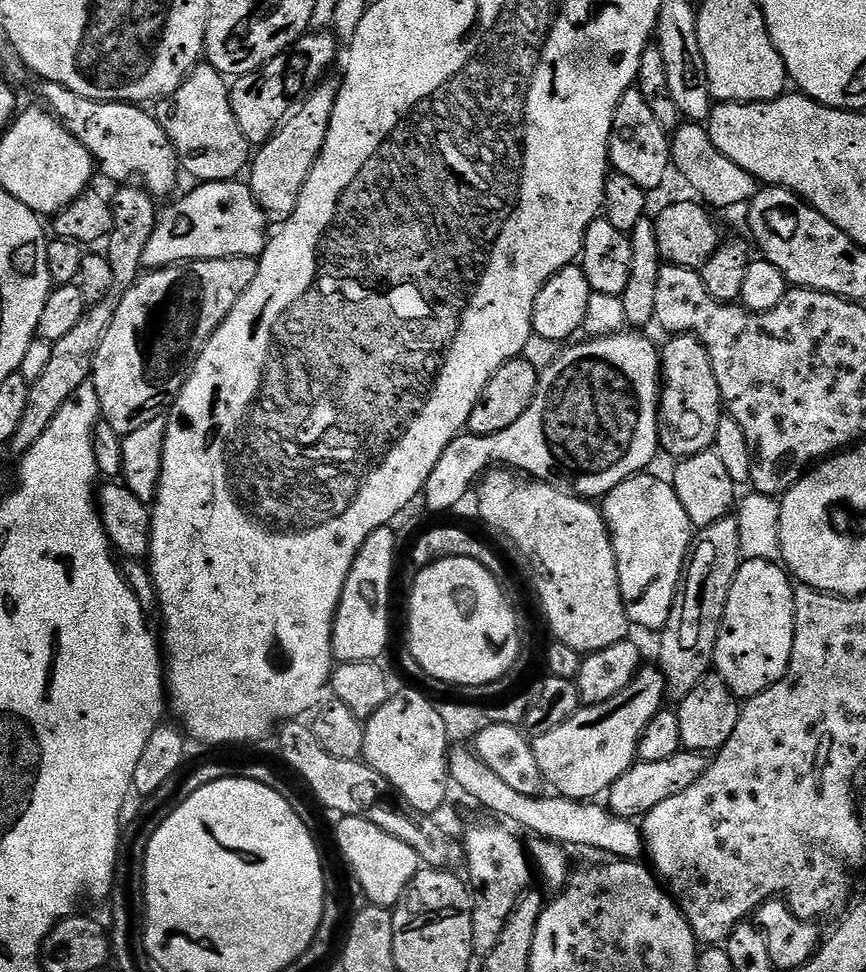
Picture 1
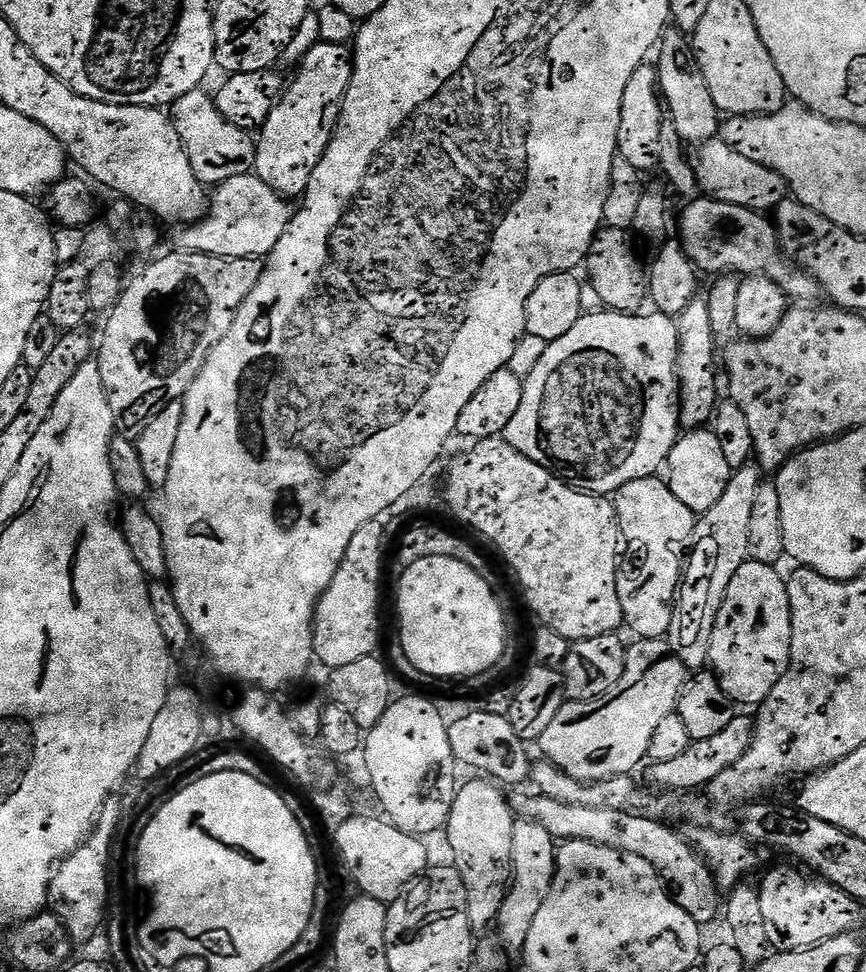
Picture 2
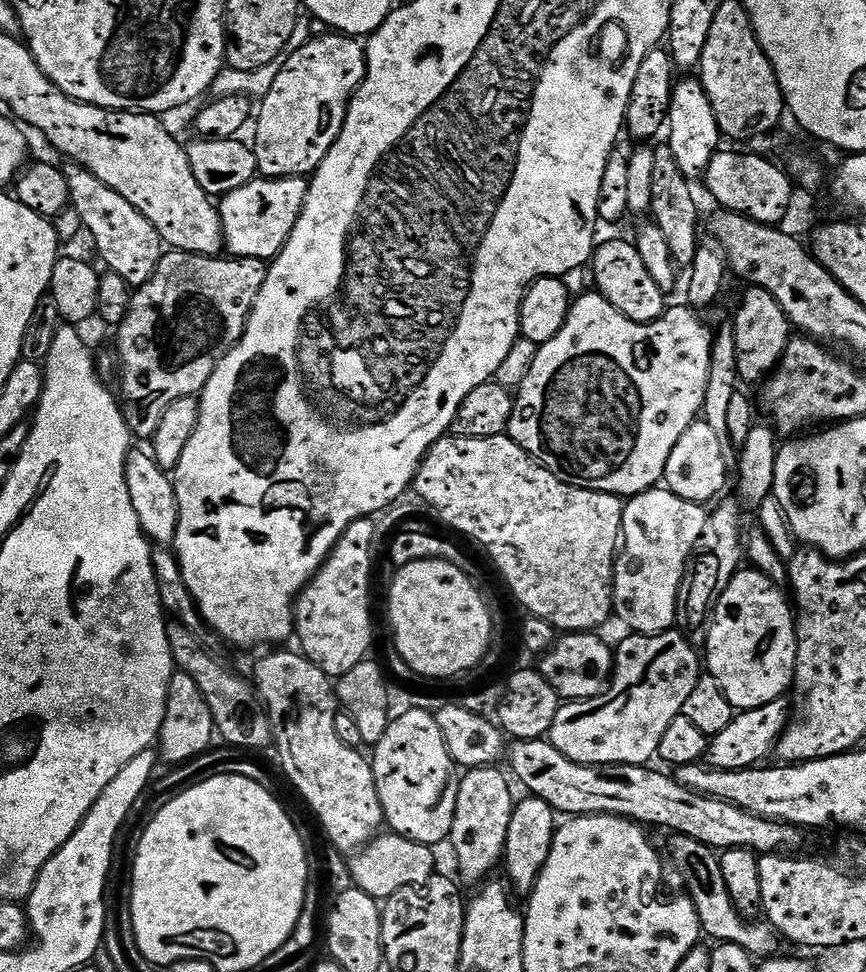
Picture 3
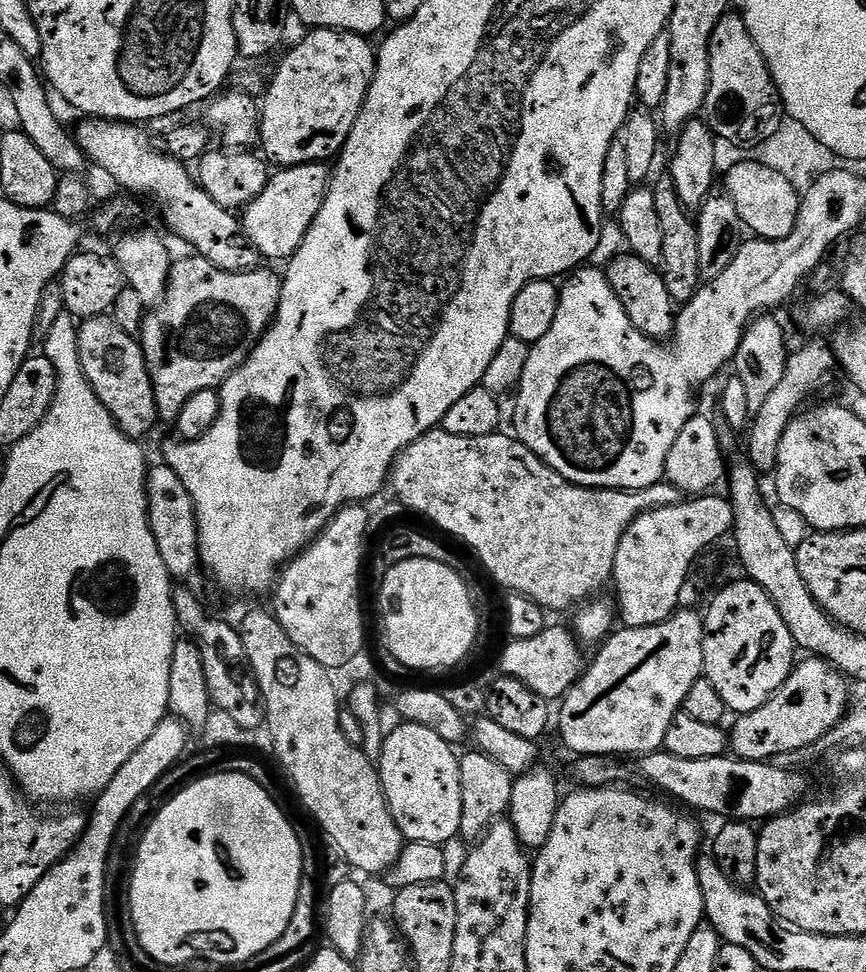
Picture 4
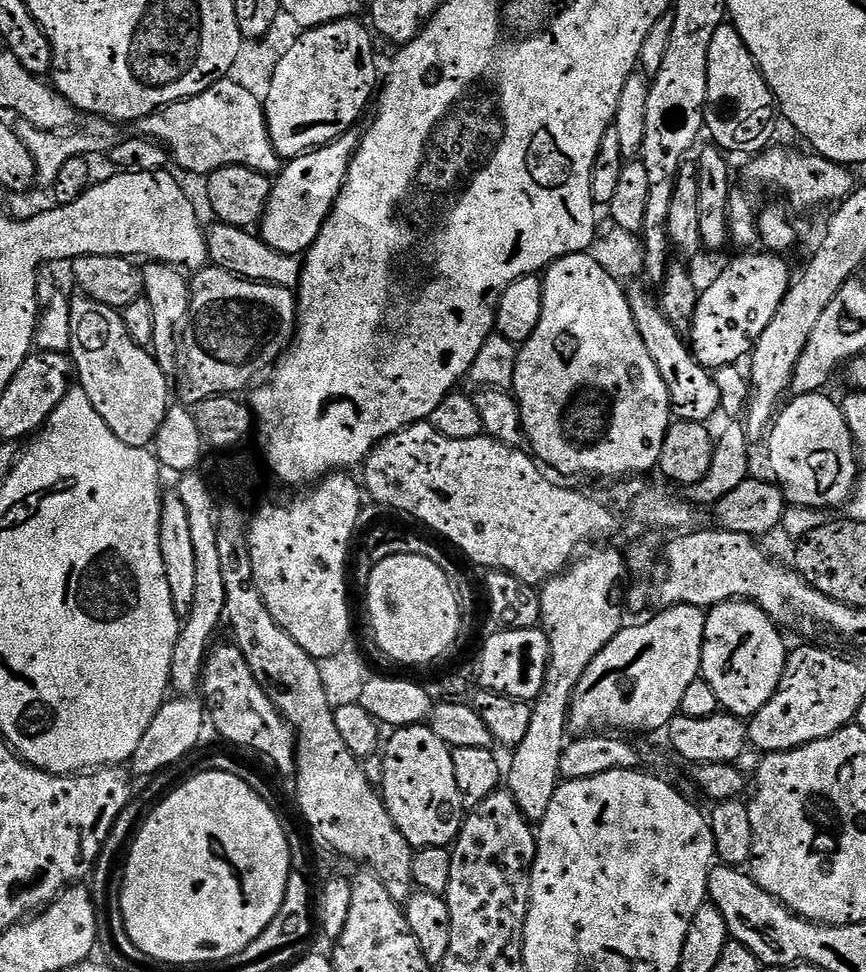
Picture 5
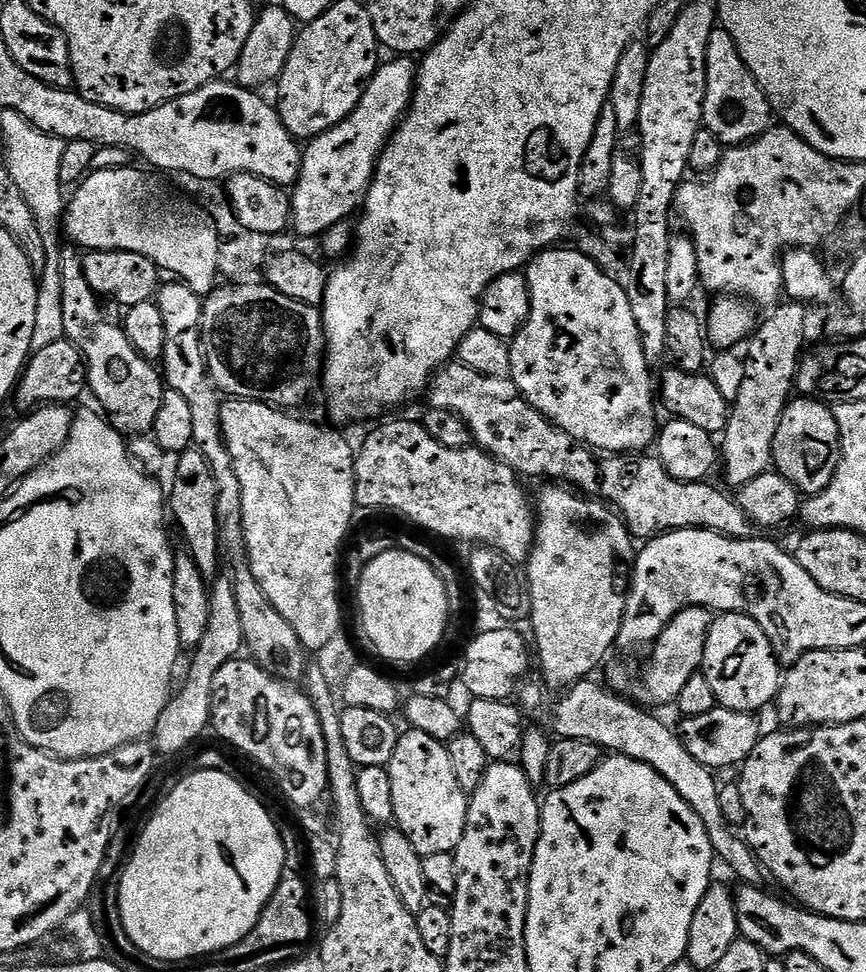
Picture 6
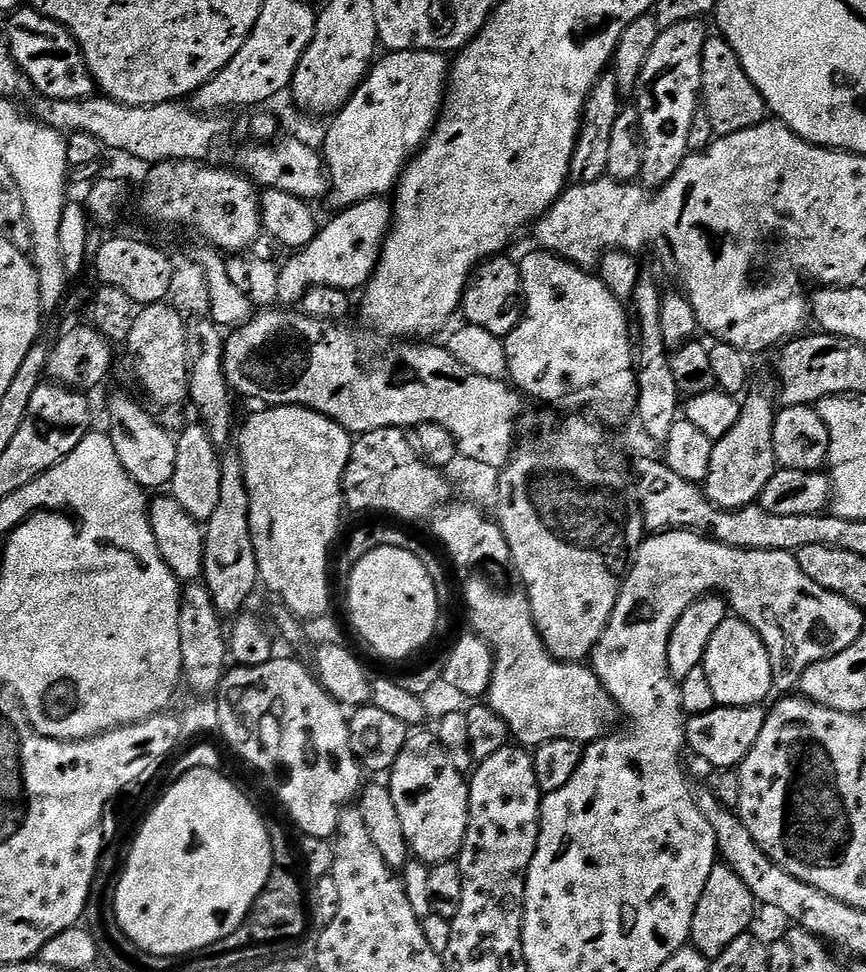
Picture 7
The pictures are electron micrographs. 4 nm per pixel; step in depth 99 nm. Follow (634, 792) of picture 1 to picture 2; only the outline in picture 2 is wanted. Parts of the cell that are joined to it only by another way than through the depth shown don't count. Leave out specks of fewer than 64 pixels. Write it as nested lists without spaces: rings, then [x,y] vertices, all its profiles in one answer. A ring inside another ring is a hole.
[[[737,714],[730,722],[730,726],[726,726],[726,730],[713,734],[711,738],[694,740],[682,755],[670,762],[652,764],[649,767],[647,783],[664,794],[692,794],[700,790],[696,788],[707,789],[714,782],[714,778],[722,774],[722,770],[730,770],[730,766],[734,766],[734,762],[738,762],[738,758],[746,754],[753,731],[753,717]]]

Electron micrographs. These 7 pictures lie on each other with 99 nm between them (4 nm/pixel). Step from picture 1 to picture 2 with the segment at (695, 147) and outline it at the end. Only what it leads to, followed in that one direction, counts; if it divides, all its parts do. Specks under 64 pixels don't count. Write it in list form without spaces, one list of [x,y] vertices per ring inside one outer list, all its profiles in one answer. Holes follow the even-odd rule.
[[[722,139],[707,140],[691,153],[690,159],[696,175],[696,187],[707,199],[730,202],[764,214],[774,210],[786,198],[783,178],[766,166],[758,166],[758,162],[750,162],[750,158],[738,154],[738,150],[730,150]]]

